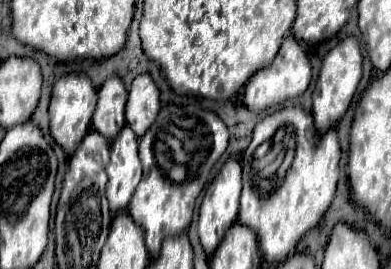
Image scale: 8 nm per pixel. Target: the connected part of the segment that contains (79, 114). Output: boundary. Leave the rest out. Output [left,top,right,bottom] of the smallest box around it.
[49,74,97,156]

